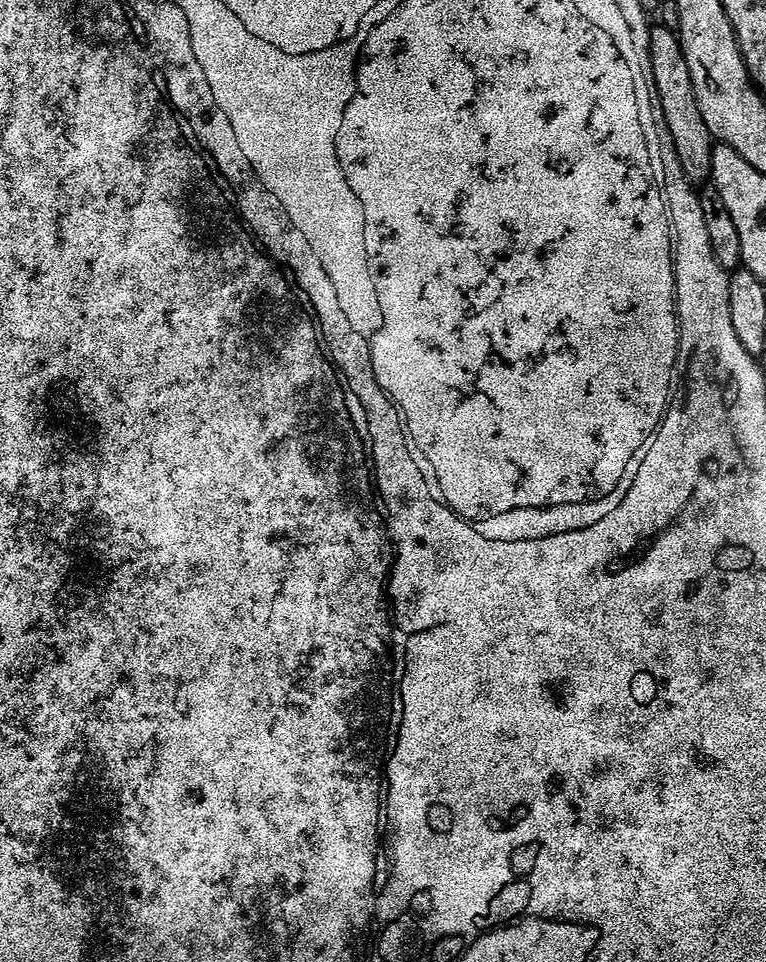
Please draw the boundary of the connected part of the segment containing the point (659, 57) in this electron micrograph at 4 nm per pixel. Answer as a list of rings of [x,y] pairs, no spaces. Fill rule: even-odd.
[[[663,26],[651,29],[646,49],[646,64],[650,69],[650,84],[654,89],[654,100],[658,105],[659,115],[668,127],[667,139],[678,154],[678,162],[684,175],[696,186],[711,181],[714,141],[702,118],[702,110],[698,110],[698,98],[694,94],[690,66],[686,62],[686,54],[684,47],[680,45],[679,35],[673,29]]]

